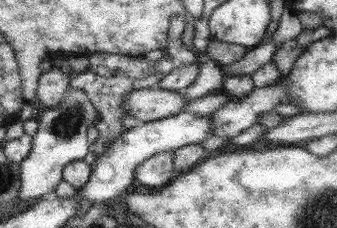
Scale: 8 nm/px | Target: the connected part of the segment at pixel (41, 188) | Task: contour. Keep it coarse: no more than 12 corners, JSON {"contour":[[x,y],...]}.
{"contour":[[69,89],[46,110],[21,163],[16,203],[53,196],[67,165],[90,152],[98,114]]}

